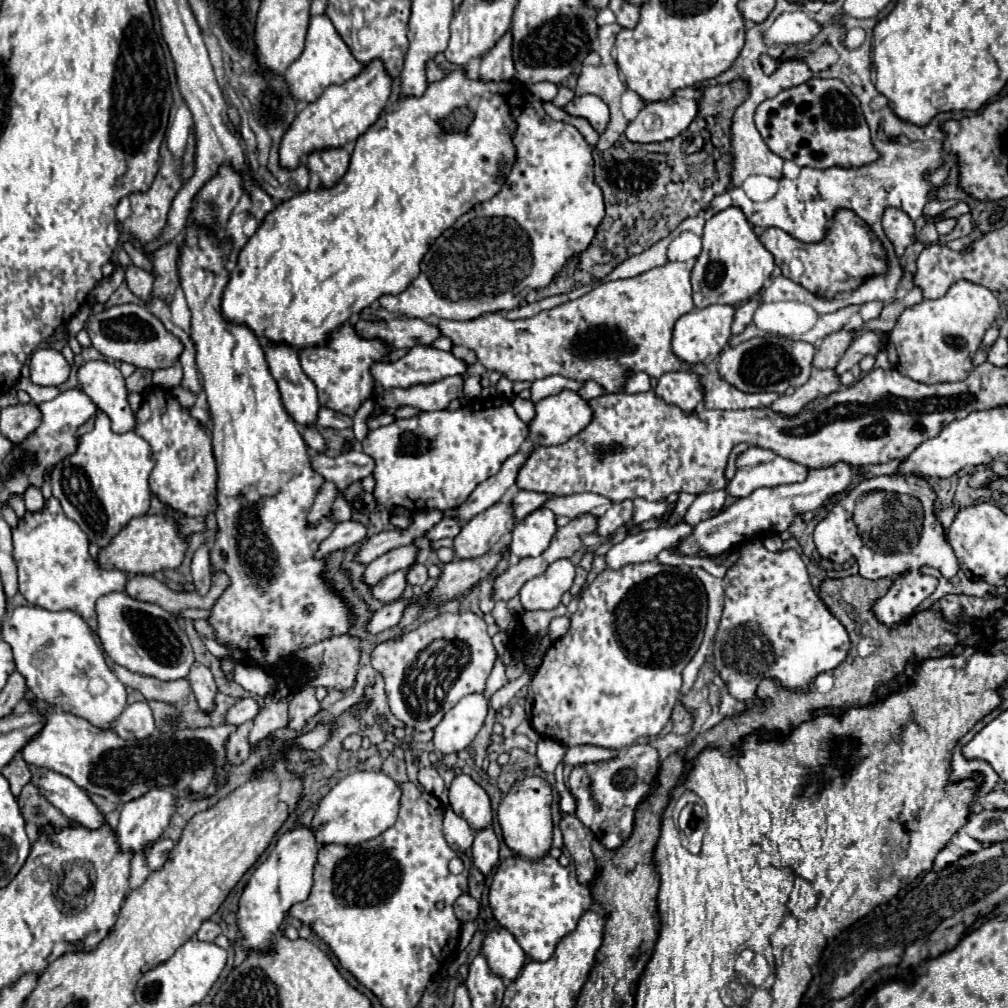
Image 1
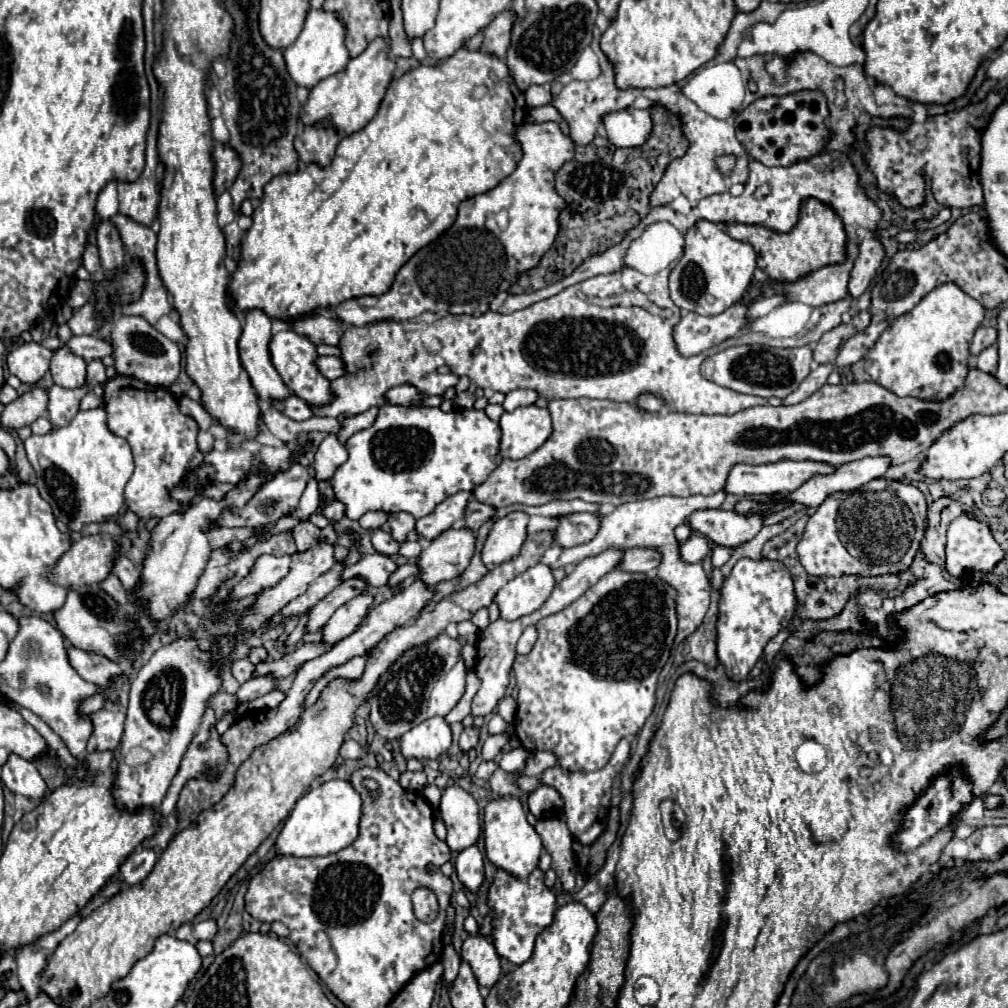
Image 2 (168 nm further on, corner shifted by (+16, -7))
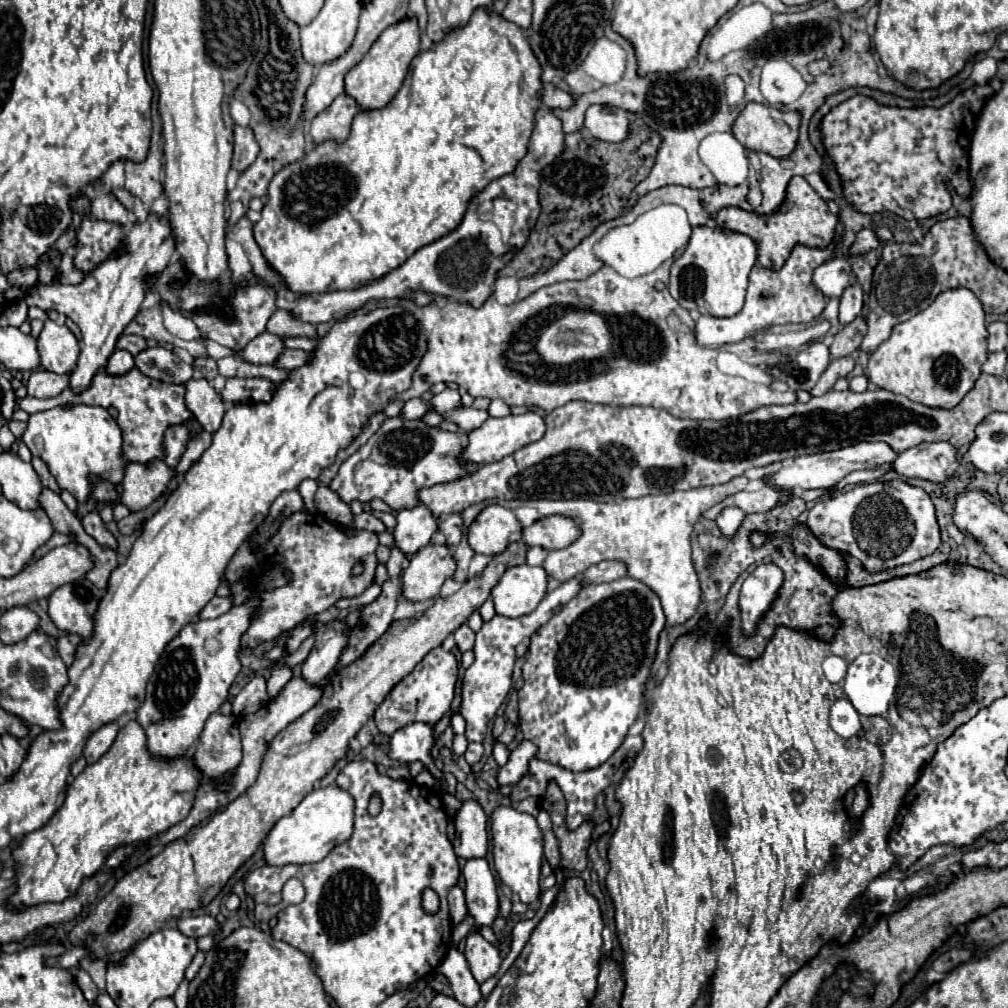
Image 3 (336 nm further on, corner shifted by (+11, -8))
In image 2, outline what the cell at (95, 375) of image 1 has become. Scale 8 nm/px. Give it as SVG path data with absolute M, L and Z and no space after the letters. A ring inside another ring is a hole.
M62 343L52 351L50 373L54 383L74 389L86 383L86 361L68 351L68 345Z

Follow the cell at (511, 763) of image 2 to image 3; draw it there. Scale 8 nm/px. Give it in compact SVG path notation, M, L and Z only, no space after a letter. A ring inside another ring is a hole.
M495 742L495 746L493 746L493 758L495 758L495 762L499 764L499 766L505 766L507 764L507 760L509 760L509 748L505 746L505 744L499 744L499 742Z

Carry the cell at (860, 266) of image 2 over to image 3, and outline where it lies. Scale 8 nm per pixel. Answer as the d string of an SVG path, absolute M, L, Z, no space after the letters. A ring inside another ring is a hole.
M857 282L845 288L841 296L841 308L839 308L839 320L841 324L849 324L855 320L855 316L861 312L863 306L863 290Z

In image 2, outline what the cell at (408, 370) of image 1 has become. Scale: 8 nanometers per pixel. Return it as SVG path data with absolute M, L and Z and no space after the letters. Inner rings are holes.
M316 357L316 367L326 379L336 379L344 373L340 357Z

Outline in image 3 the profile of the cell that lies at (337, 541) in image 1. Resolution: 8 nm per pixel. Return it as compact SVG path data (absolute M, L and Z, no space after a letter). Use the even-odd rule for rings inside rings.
M213 596L213 598L207 602L207 606L201 610L199 616L201 616L203 620L205 620L205 618L217 618L217 616L229 612L231 606L233 606L233 596Z

